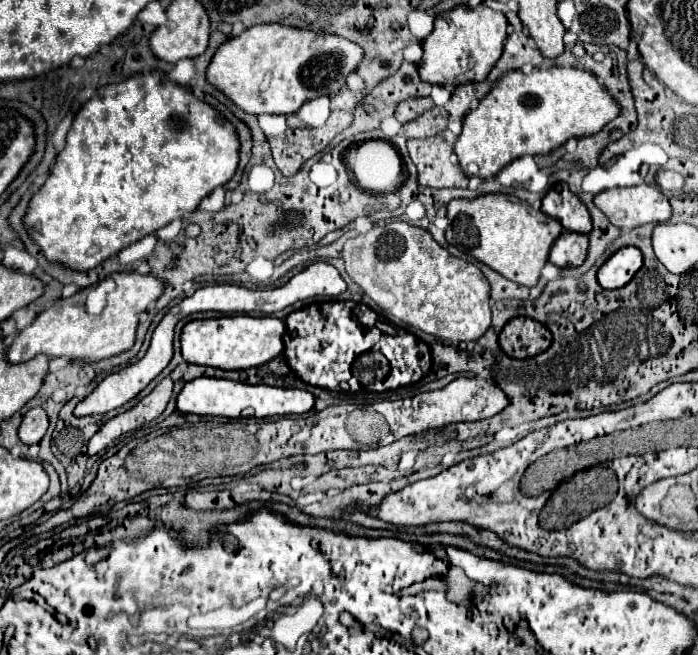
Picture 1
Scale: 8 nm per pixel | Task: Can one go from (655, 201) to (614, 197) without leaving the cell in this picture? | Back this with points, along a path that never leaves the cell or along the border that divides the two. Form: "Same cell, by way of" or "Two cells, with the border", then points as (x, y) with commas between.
Same cell, by way of (633, 204)

